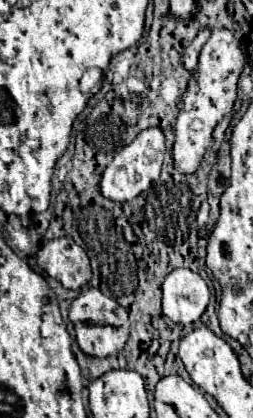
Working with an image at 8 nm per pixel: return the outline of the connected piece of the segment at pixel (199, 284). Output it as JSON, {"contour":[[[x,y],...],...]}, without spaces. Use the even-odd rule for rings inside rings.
{"contour":[[[174,269],[162,283],[162,313],[180,325],[200,319],[210,303],[206,281],[190,269]]]}

